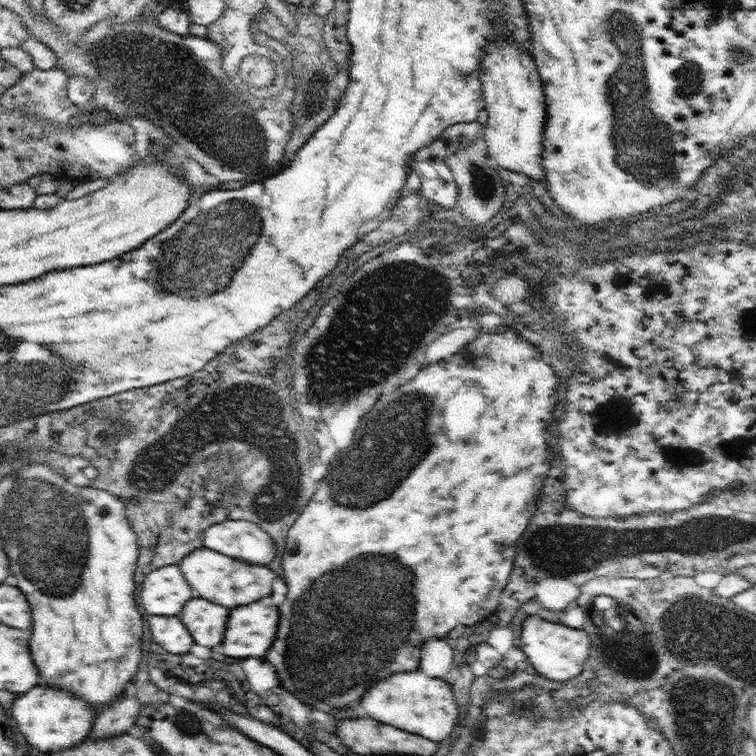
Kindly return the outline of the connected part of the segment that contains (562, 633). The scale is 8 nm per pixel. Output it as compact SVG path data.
M528 616L524 626L517 636L521 649L527 656L527 668L534 671L537 676L546 676L550 680L568 680L578 676L584 670L584 662L588 660L590 652L590 638L584 630L576 630L564 624L546 622L540 616Z

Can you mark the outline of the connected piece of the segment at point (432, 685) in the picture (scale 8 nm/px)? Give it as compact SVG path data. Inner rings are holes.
M418 670L396 672L380 680L361 696L360 703L370 718L434 742L440 742L452 734L459 715L452 687L444 680L432 678Z

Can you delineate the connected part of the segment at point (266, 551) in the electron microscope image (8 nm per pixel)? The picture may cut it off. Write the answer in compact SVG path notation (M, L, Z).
M225 520L205 530L204 547L232 559L268 565L276 556L273 538L247 520Z

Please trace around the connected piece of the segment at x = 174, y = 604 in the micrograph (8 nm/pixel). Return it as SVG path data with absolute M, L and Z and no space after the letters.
M168 565L148 573L142 583L140 600L147 612L152 615L180 617L184 605L193 596L190 583L184 579L178 565Z

